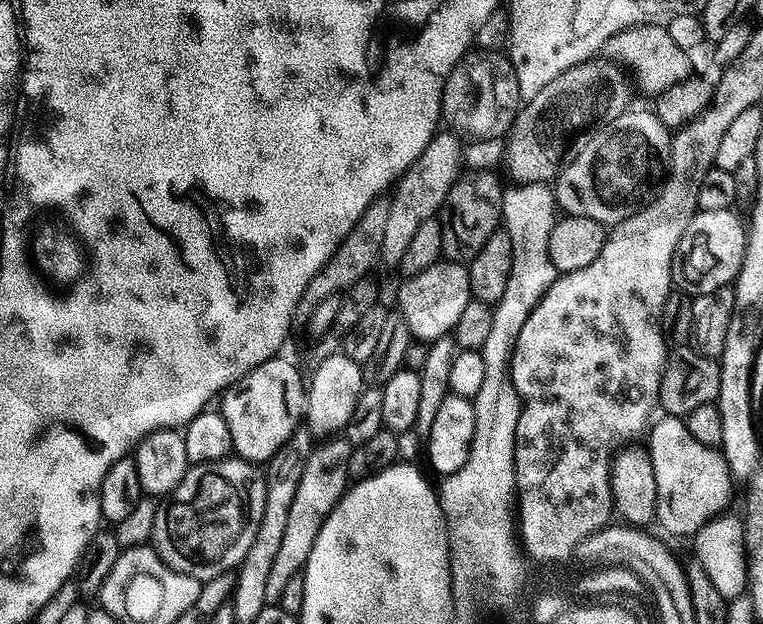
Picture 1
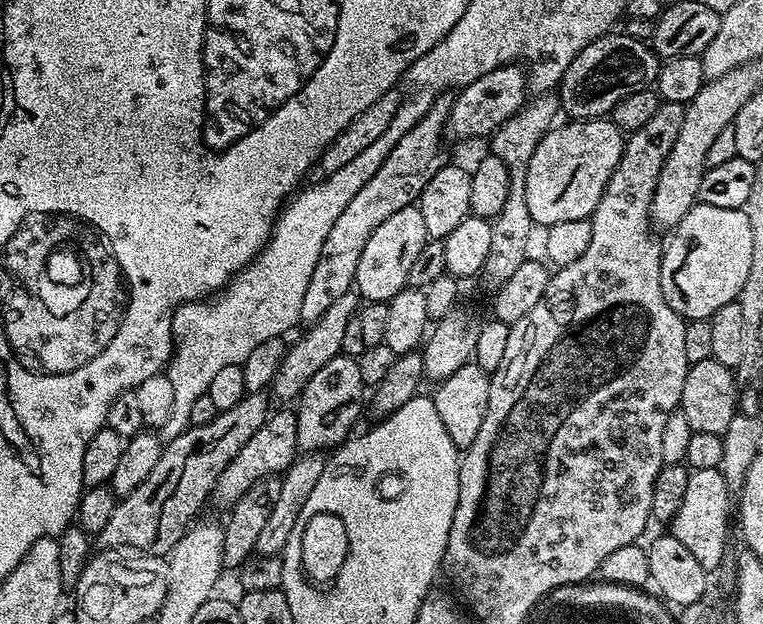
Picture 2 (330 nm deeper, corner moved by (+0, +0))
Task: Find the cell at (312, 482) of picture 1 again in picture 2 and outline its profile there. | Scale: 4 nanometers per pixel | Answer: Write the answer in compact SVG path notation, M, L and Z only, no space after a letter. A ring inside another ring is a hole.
M341 354L330 358L322 370L306 382L301 390L298 403L295 405L296 413L296 446L301 453L323 453L324 448L335 449L349 439L352 427L360 416L360 407L366 404L366 385L362 375L359 374L357 357Z

